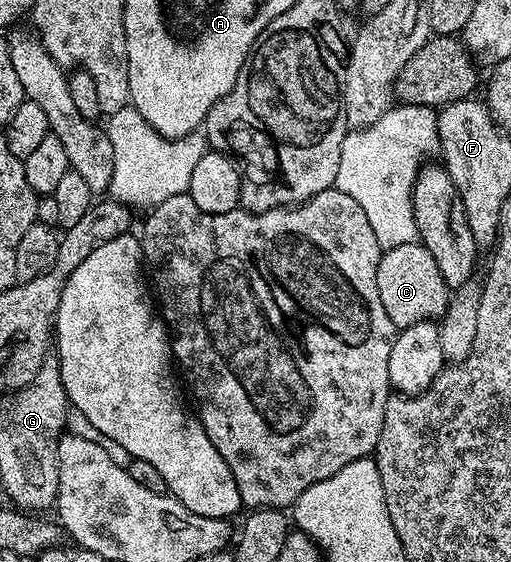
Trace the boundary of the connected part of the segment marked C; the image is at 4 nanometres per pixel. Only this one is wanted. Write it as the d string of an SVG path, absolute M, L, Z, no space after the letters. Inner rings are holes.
M419 241L403 242L398 248L383 251L378 264L378 296L382 296L382 308L386 308L386 316L398 328L413 326L419 322L439 320L444 317L448 308L450 291L442 280L442 272L438 272L438 264L434 264L434 256Z

